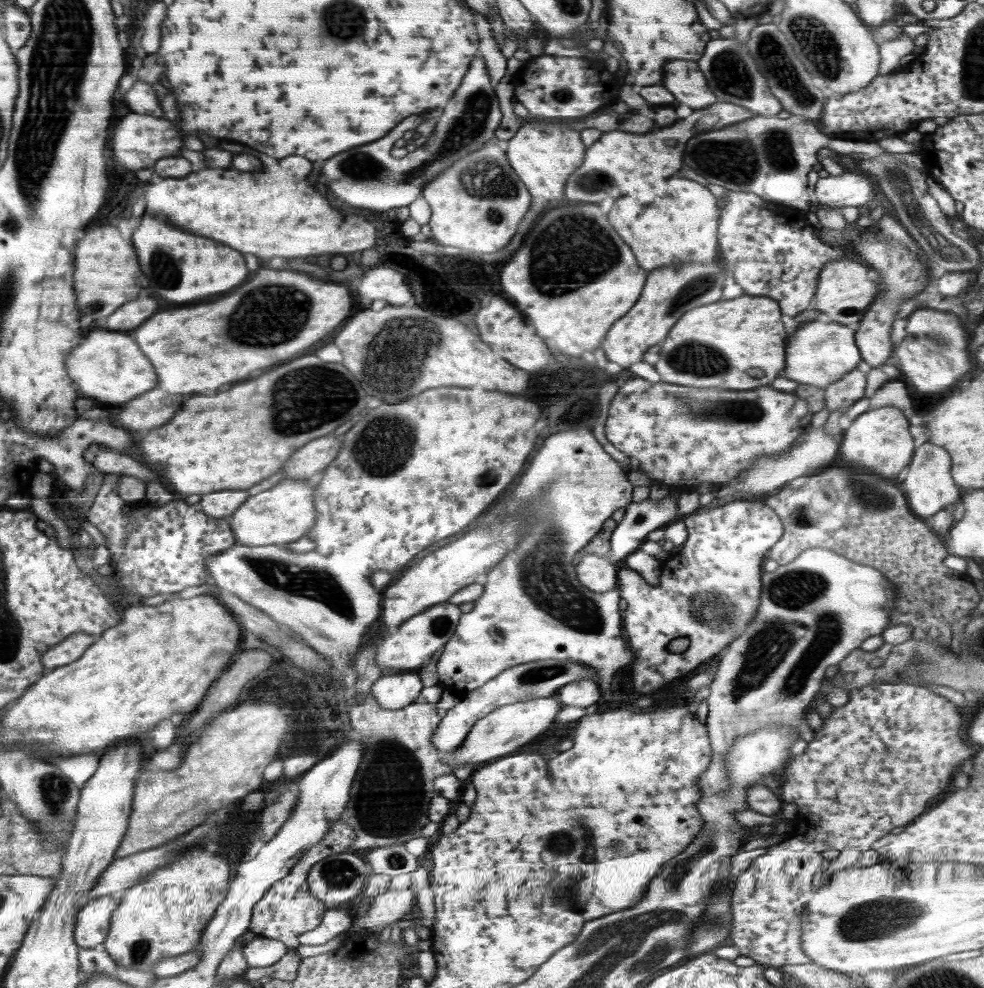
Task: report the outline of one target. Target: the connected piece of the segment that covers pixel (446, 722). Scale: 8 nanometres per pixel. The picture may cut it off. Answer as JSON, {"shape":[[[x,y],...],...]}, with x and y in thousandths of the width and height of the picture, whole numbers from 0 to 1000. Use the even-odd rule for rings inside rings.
{"shape":[[[553,667],[520,674],[520,676],[506,682],[504,686],[494,690],[490,695],[480,699],[479,702],[476,701],[472,709],[468,709],[462,716],[455,719],[447,728],[441,743],[438,745],[438,752],[445,761],[449,764],[454,764],[472,751],[474,744],[483,734],[483,731],[486,731],[488,727],[492,727],[501,719],[523,711],[535,711],[544,706],[562,704],[571,694],[575,694],[579,690],[587,690],[587,688],[610,690],[605,676],[595,672],[591,674],[590,670],[581,668]],[[565,670],[567,670],[567,678],[565,678]]]}

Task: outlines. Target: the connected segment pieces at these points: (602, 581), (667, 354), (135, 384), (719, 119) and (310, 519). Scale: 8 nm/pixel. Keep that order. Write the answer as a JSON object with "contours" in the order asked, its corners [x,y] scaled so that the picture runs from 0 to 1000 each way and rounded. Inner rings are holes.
{"contours":[[[[598,561],[587,573],[585,573],[587,587],[593,595],[603,600],[615,600],[626,595],[626,575],[620,571],[616,564]]],[[[754,299],[744,304],[732,304],[722,310],[699,314],[680,334],[670,355],[671,362],[665,368],[673,387],[707,393],[740,393],[740,395],[764,395],[785,389],[785,385],[797,374],[799,367],[799,334],[795,330],[792,308],[776,300]],[[772,374],[774,379],[762,379]]],[[[96,334],[85,342],[85,346],[81,346],[77,358],[73,358],[73,383],[77,383],[85,401],[120,409],[126,409],[161,389],[159,377],[140,348],[128,338],[110,334]]],[[[728,103],[724,107],[705,111],[699,119],[685,123],[679,130],[659,134],[659,136],[638,136],[638,134],[618,134],[610,142],[606,142],[598,152],[596,160],[585,173],[577,179],[574,186],[575,202],[583,204],[610,204],[614,200],[630,200],[644,192],[650,192],[657,186],[667,186],[683,176],[687,176],[693,168],[695,146],[705,140],[705,136],[732,132],[740,126],[746,126],[768,117],[767,113],[747,104]],[[624,176],[624,190],[622,190]]],[[[287,485],[280,492],[253,502],[233,524],[241,550],[248,553],[291,552],[311,543],[321,526],[321,485]]]]}

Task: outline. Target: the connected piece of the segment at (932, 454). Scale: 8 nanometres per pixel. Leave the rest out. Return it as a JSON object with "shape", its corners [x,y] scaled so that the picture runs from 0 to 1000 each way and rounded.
{"shape":[[[945,447],[928,454],[928,461],[923,472],[923,480],[917,487],[917,494],[921,496],[923,510],[931,522],[939,525],[947,523],[954,516],[968,512],[978,504],[978,496],[972,492],[965,482],[965,462],[955,451],[949,451]]]}

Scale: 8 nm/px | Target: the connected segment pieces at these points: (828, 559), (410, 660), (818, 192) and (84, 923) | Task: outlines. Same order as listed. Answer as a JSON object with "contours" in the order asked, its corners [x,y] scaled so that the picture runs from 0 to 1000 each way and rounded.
{"contours":[[[[827,554],[817,559],[803,569],[801,572],[793,572],[787,579],[778,579],[774,577],[773,582],[773,604],[770,614],[770,620],[768,624],[762,629],[759,637],[748,647],[743,650],[736,658],[736,664],[732,666],[729,678],[725,684],[724,691],[721,695],[720,704],[717,709],[720,712],[720,725],[716,732],[718,742],[721,743],[722,755],[724,758],[723,770],[720,777],[710,785],[710,797],[713,806],[724,806],[731,802],[739,802],[743,798],[743,789],[741,788],[741,779],[737,774],[737,763],[741,760],[741,757],[746,753],[746,750],[751,745],[758,745],[767,739],[771,739],[777,733],[791,733],[794,735],[804,735],[807,739],[810,739],[813,747],[816,747],[820,751],[826,747],[826,738],[816,728],[816,721],[818,717],[826,709],[828,702],[835,698],[835,690],[839,689],[838,680],[842,674],[851,673],[858,668],[861,662],[864,662],[866,658],[874,656],[875,652],[882,646],[890,643],[894,643],[895,640],[901,635],[904,630],[904,621],[909,617],[908,611],[910,609],[910,595],[907,594],[902,586],[897,586],[894,578],[884,574],[868,570],[846,557],[839,557],[839,555]]],[[[455,609],[436,613],[435,616],[423,621],[423,623],[411,629],[402,640],[392,638],[388,642],[388,646],[384,646],[382,650],[382,666],[383,673],[390,678],[420,678],[422,679],[429,672],[433,672],[438,664],[449,656],[462,641],[467,624],[471,621],[465,612]]],[[[860,170],[856,177],[833,179],[827,188],[829,205],[848,212],[877,209],[888,198],[884,178],[867,170]]],[[[103,907],[80,921],[76,933],[76,954],[83,960],[93,960],[109,951],[113,928],[123,910]]]]}

